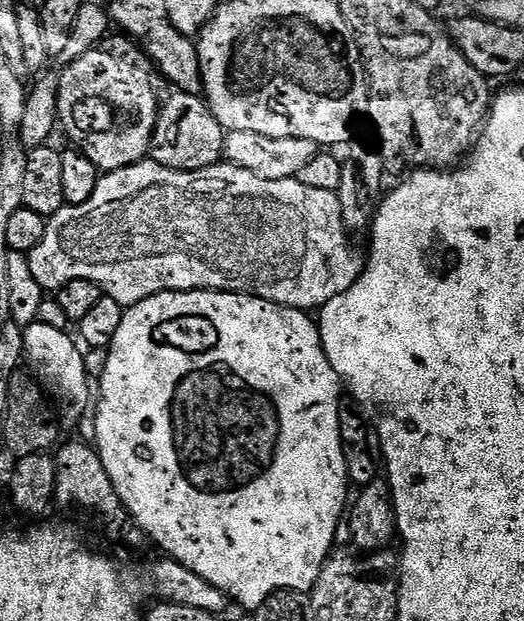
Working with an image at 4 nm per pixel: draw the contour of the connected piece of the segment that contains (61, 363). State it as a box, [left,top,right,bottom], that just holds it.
[23,320,90,431]

